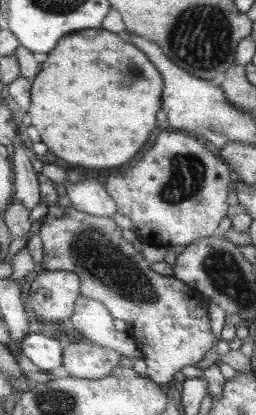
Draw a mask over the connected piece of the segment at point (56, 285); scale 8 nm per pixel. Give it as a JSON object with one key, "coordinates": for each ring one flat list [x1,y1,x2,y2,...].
{"coordinates":[[43,270,31,284,27,303,42,320,59,323,73,317,81,295,81,279,74,272]]}

